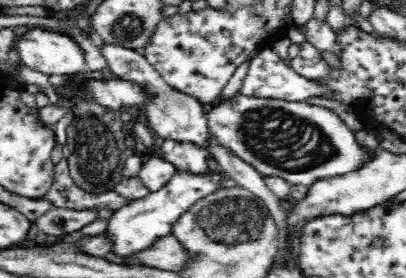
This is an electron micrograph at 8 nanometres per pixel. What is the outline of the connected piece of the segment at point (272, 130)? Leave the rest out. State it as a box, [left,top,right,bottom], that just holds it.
[205,94,381,188]

